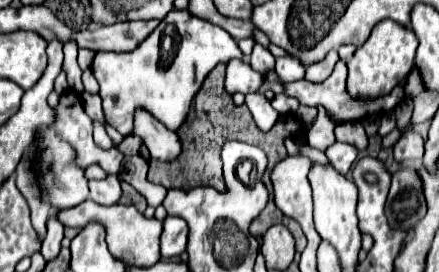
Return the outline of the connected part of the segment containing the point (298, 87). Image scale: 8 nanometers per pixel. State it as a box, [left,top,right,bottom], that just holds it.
[267,61,405,121]

